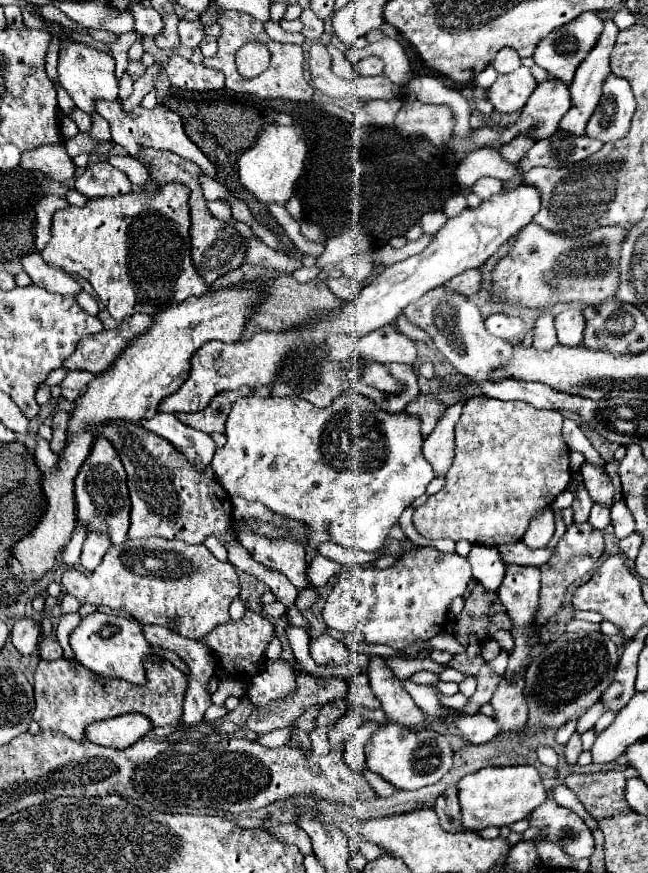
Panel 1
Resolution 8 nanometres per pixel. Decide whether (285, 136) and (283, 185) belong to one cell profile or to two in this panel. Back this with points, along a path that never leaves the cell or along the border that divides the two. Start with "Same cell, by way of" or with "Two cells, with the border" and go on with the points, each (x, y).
Same cell, by way of (278, 161)

